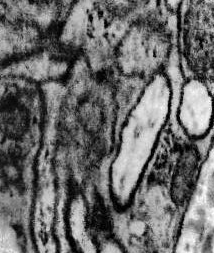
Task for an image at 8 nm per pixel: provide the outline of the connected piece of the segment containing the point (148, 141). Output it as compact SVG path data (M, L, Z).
M159 69L155 71L155 75L151 77L151 81L147 83L139 103L133 107L133 111L129 113L129 119L121 131L121 145L119 145L119 153L113 161L113 167L111 167L111 187L113 187L113 195L117 199L117 205L129 205L131 201L131 195L141 179L141 173L153 153L153 147L157 143L157 135L159 131L163 129L165 121L167 121L167 113L169 113L169 97L171 97L171 91L169 91L169 83L167 83L167 77L165 73Z

